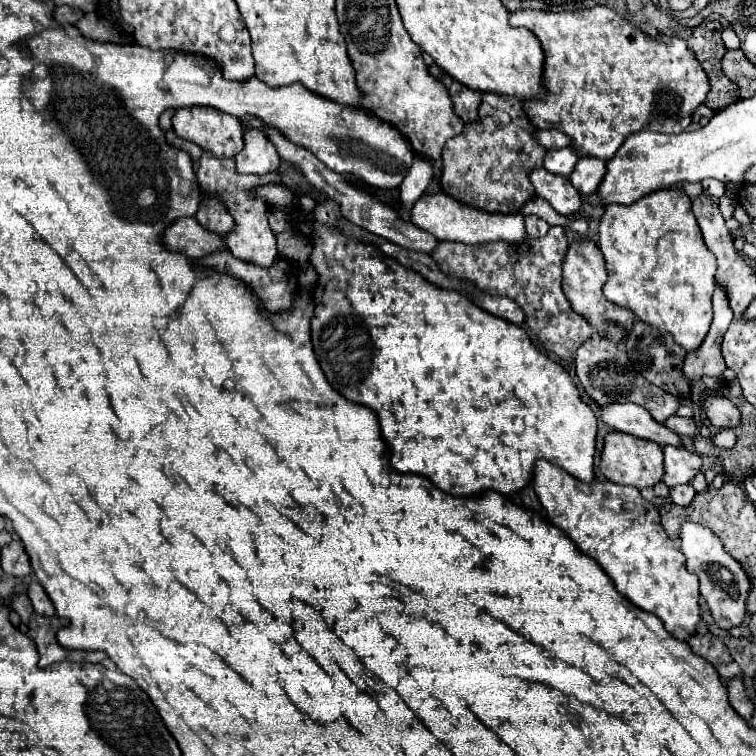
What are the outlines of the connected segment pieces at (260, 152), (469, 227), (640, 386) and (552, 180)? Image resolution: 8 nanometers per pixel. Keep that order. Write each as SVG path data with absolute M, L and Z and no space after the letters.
M247 129L243 139L245 147L239 155L235 155L239 173L265 175L279 169L281 159L277 155L277 149L261 129Z
M425 193L421 195L411 211L409 211L409 221L417 225L423 231L429 231L435 235L439 241L457 241L457 243L469 243L469 245L481 245L481 243L495 243L495 241L505 241L505 243L521 243L527 237L525 231L525 221L523 215L501 215L501 213L487 213L479 211L475 207L467 207L465 203L459 203L457 199L451 199L445 193Z
M591 335L591 339L587 339L587 343L583 343L575 355L575 373L585 389L585 393L601 407L605 407L611 399L617 403L637 403L641 407L645 407L655 421L665 423L671 415L675 415L675 411L679 409L679 397L665 393L663 389L655 387L653 383L649 383L647 379L643 379L643 375L639 375L633 367L631 361L625 353L623 343L611 343L599 335Z
M537 167L535 171L531 171L529 179L535 187L535 195L545 199L557 213L573 215L575 211L579 211L581 197L575 191L575 187L571 185L569 177L553 175L547 169Z

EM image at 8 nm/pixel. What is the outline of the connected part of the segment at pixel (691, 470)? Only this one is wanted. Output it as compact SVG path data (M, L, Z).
M663 447L665 451L665 475L663 483L667 487L683 485L689 483L699 471L701 471L701 457L687 451L687 449L677 449L677 447Z

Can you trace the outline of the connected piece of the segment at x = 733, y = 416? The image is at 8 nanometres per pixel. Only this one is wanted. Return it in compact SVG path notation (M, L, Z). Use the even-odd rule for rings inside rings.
M709 395L705 399L705 413L713 427L717 429L727 429L727 427L737 427L741 423L741 413L735 403L731 403L727 397L719 395Z

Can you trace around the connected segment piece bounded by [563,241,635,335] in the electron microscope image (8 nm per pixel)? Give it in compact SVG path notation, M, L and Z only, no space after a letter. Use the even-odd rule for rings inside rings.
M593 241L571 243L567 257L563 261L563 291L565 291L565 297L569 299L573 311L583 315L587 319L587 323L591 323L591 327L595 327L597 331L603 331L603 335L607 333L609 325L617 325L627 333L635 323L635 315L629 309L619 307L605 299L605 295L601 291L601 285L605 281L607 281L605 259L603 259L599 247Z

